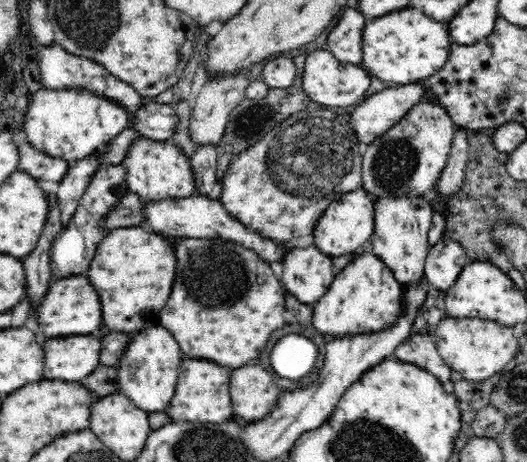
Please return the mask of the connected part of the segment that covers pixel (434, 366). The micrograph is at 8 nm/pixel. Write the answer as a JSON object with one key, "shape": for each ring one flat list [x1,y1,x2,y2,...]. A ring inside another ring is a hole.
{"shape":[[412,333,395,349,393,355,396,355,398,360,416,364,416,367,432,372,442,383,454,379,453,369,440,357,431,335]]}

